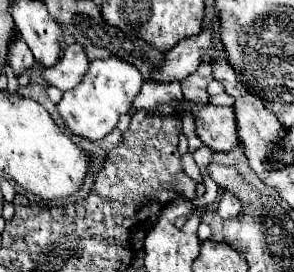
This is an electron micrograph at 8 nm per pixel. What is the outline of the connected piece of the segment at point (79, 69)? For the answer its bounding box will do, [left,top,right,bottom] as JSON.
[43,43,89,91]

